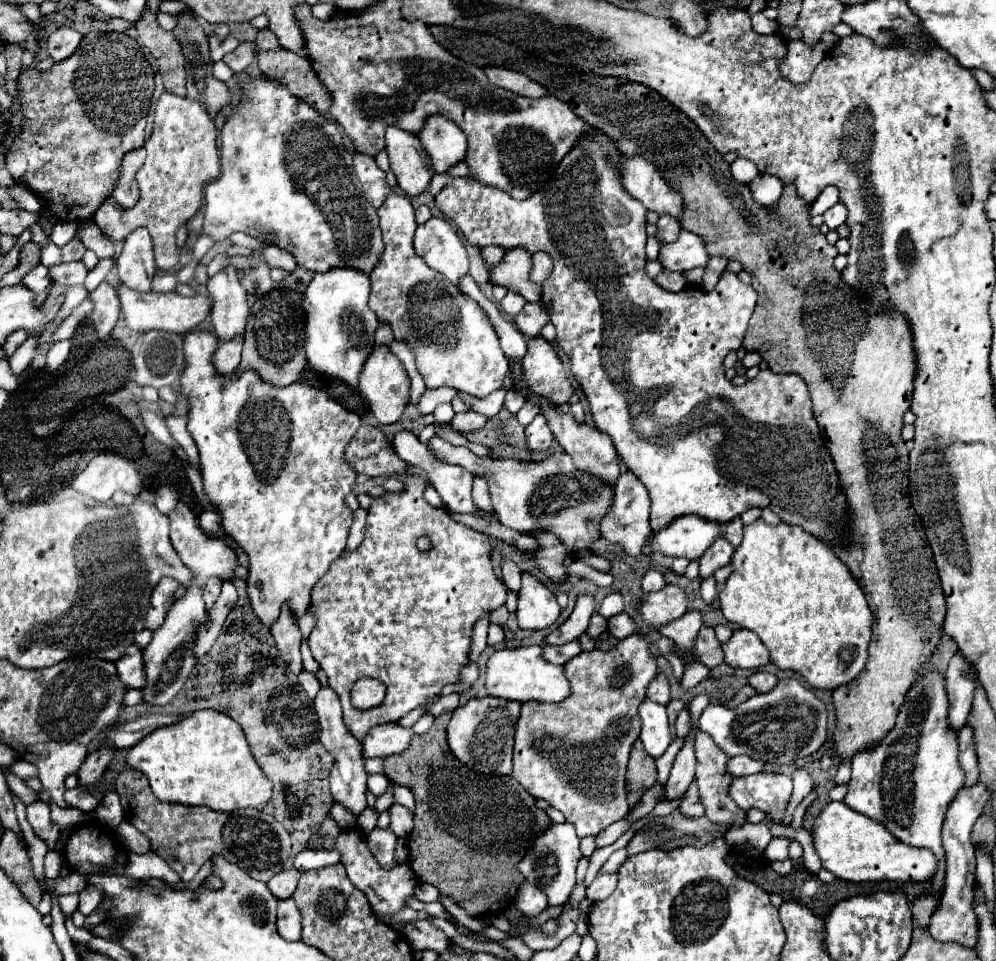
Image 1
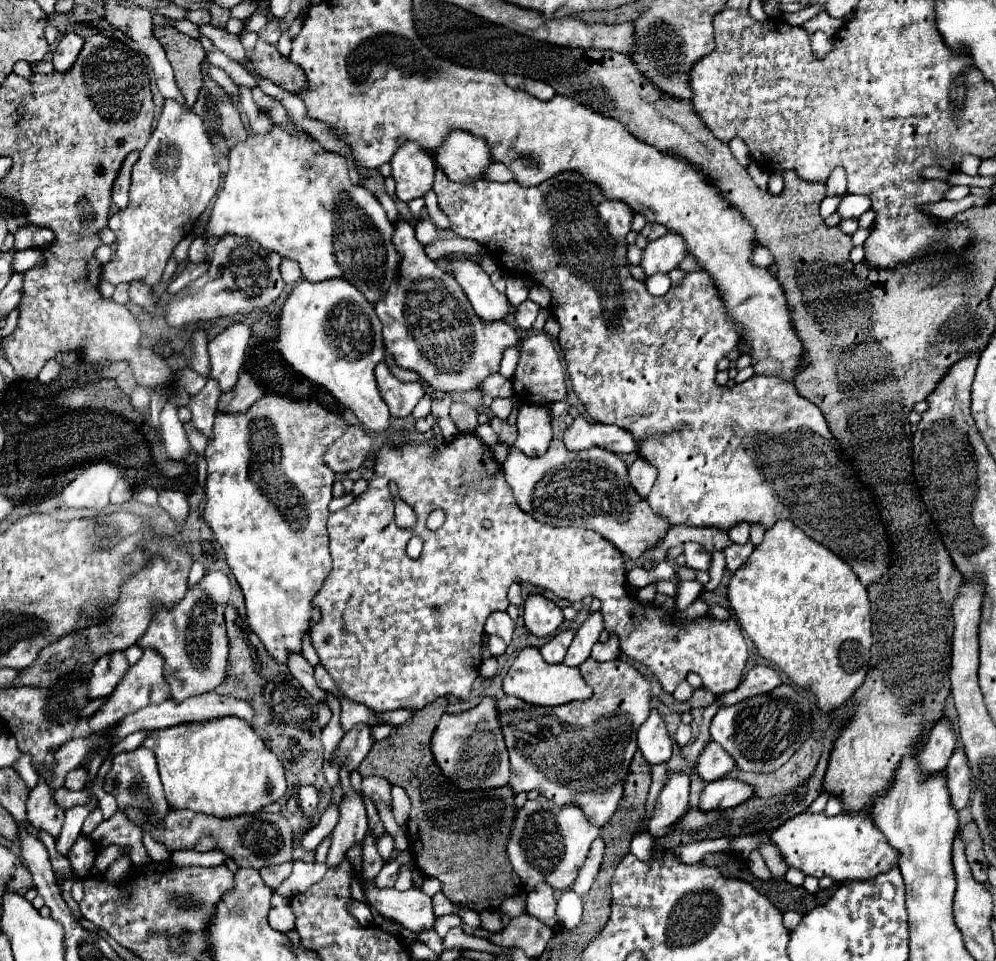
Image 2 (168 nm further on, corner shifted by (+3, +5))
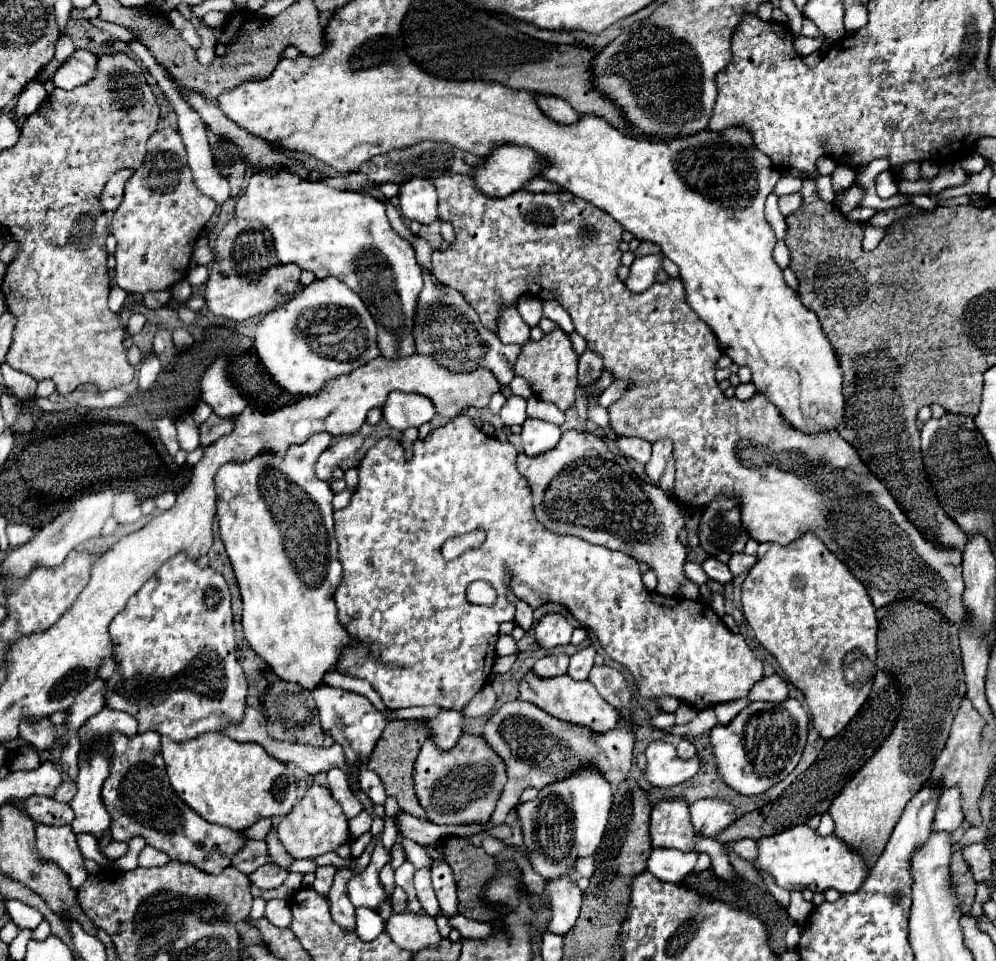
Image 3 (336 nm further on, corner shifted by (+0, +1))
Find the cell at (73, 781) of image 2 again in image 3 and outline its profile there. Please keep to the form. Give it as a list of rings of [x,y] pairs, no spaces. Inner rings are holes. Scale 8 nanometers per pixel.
[[[65,779],[65,781],[59,785],[59,789],[57,789],[57,793],[55,793],[55,797],[53,797],[53,799],[69,803],[69,801],[75,797],[75,793],[77,793],[77,785],[75,785],[75,781]]]

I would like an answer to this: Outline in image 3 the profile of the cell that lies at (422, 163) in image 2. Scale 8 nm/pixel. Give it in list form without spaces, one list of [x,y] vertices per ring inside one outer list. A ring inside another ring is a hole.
[[[411,177],[399,187],[399,207],[403,217],[419,223],[437,219],[437,191],[427,177]]]

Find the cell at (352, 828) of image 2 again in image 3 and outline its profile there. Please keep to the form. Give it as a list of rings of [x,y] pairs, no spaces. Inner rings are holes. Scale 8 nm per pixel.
[[[339,867],[329,891],[331,917],[333,921],[339,921],[339,925],[347,929],[355,929],[355,907],[347,895],[347,883],[353,875],[355,871],[351,867]]]

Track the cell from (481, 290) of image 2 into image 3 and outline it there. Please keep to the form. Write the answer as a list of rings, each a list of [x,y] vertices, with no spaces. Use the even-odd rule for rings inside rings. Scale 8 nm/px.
[[[505,305],[499,309],[497,317],[497,337],[503,343],[517,343],[523,345],[529,339],[529,325],[521,319],[517,305]]]

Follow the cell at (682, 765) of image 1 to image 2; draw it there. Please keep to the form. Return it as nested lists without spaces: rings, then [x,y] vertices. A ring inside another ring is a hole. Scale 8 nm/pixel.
[[[674,773],[660,791],[654,811],[648,819],[648,833],[654,837],[664,837],[672,825],[676,825],[686,811],[690,811],[690,779],[684,773]]]

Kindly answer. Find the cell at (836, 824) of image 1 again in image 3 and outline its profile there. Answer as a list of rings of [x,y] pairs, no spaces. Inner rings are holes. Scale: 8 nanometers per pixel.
[[[807,823],[795,825],[771,837],[763,837],[761,841],[757,841],[757,849],[759,849],[759,857],[753,865],[773,875],[777,885],[787,891],[791,889],[811,889],[811,891],[837,889],[839,893],[853,893],[863,885],[863,881],[867,879],[871,871],[865,857],[853,851],[835,833],[823,837],[815,829],[811,829]]]

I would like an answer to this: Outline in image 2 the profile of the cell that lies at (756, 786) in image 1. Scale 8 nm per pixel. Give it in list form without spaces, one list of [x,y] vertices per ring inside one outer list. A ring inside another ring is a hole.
[[[718,779],[712,783],[706,783],[698,809],[700,811],[724,811],[740,805],[742,801],[750,799],[754,795],[752,787],[738,781],[738,779]]]

